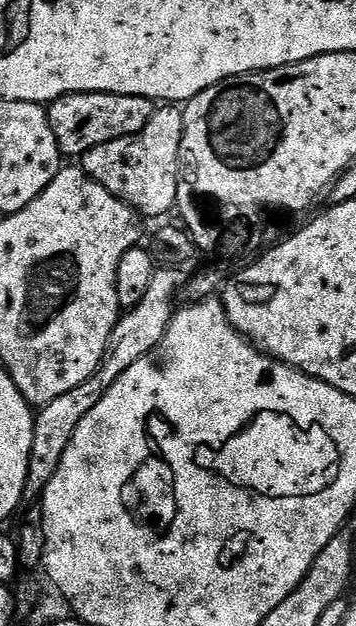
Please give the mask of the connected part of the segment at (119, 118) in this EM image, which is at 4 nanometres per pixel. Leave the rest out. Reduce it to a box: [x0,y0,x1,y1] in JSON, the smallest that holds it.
[46,92,157,158]

